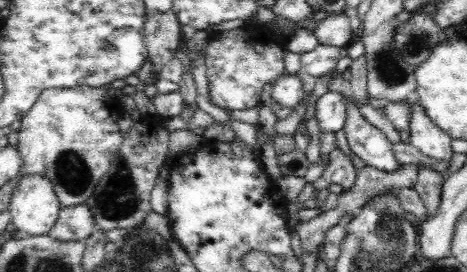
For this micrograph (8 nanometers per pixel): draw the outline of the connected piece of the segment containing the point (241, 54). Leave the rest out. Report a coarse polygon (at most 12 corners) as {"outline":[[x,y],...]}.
{"outline":[[249,23],[205,48],[210,102],[261,104],[285,40]]}

